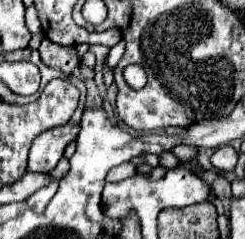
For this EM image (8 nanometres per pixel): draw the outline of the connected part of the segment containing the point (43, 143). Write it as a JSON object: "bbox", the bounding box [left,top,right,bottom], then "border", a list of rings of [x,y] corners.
{"bbox":[28,76,86,172],"border":[[[70,76],[70,82],[74,86],[80,88],[82,98],[80,104],[74,112],[74,116],[70,118],[70,122],[62,124],[62,126],[54,126],[46,132],[42,132],[32,144],[30,148],[30,160],[28,160],[28,172],[50,172],[58,160],[62,158],[66,146],[78,136],[80,130],[80,116],[82,116],[82,108],[84,108],[84,96],[86,96],[86,86],[80,78]]]}

